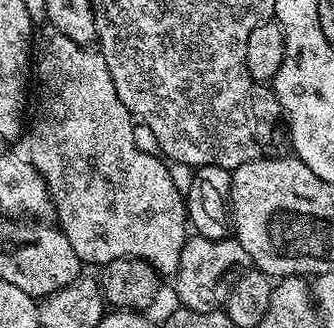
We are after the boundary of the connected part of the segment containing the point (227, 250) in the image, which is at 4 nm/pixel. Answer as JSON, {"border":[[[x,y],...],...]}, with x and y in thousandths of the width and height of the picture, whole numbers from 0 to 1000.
{"border":[[[587,713],[569,716],[548,750],[548,774],[536,774],[536,811],[512,866],[530,887],[539,936],[644,951],[671,930],[680,896],[692,896],[692,872],[719,848],[722,832],[749,814],[751,796],[740,762],[704,726],[635,732]]]}

